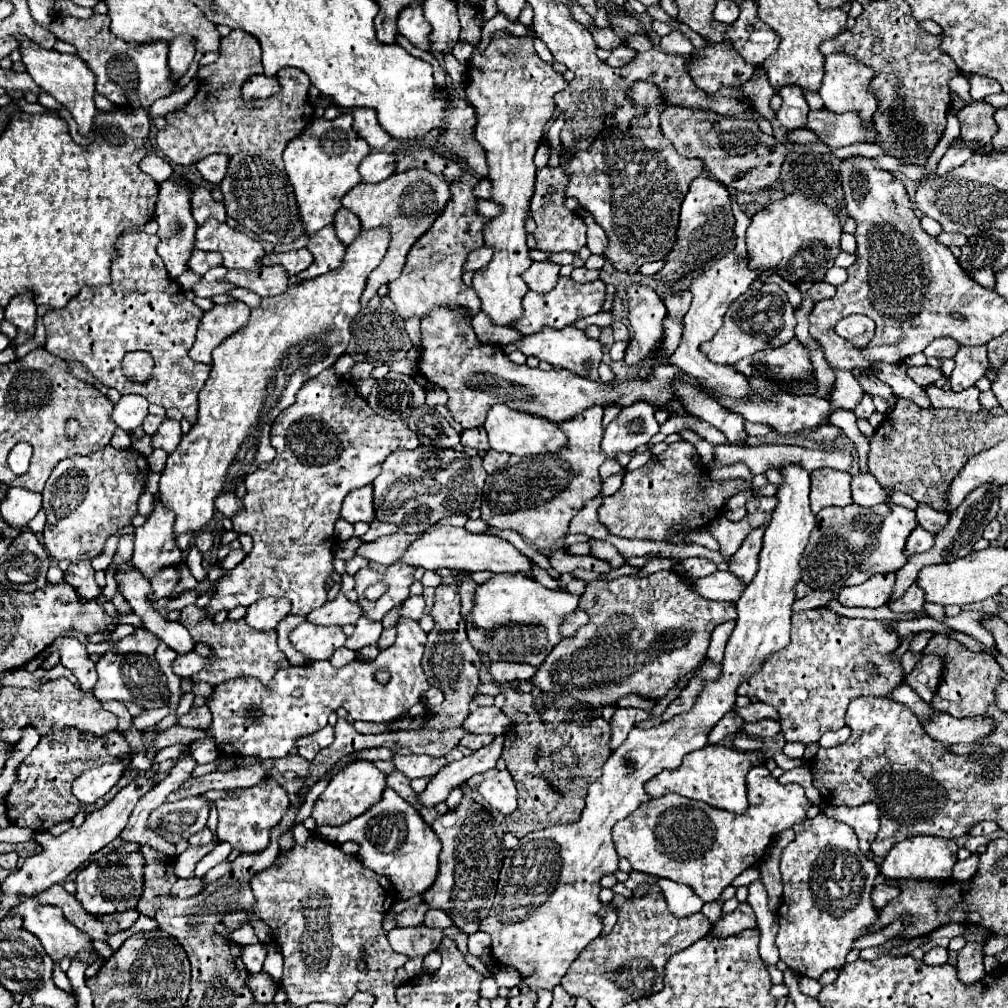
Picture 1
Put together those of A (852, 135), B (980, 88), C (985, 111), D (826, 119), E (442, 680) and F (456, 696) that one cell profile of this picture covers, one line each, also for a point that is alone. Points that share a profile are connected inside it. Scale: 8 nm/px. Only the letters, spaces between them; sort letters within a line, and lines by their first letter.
A D
B
C
E F

